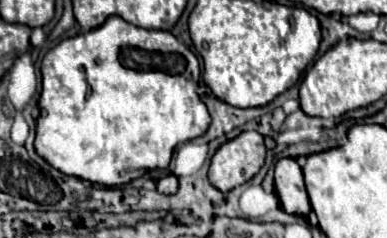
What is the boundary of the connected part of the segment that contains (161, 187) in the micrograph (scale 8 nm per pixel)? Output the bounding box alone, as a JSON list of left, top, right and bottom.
[157,174,177,194]

